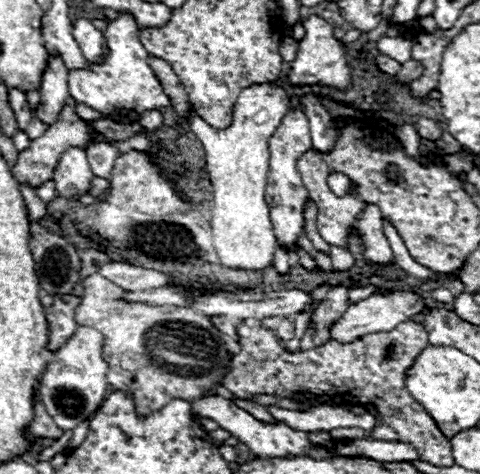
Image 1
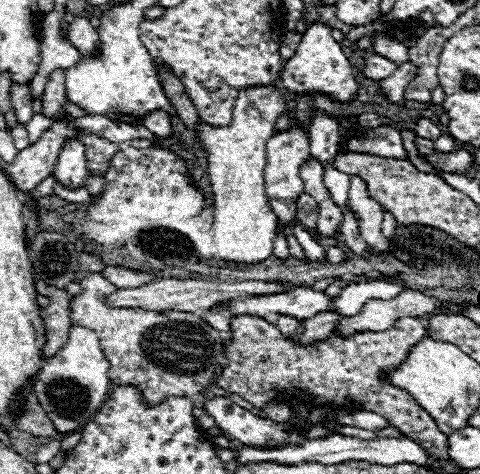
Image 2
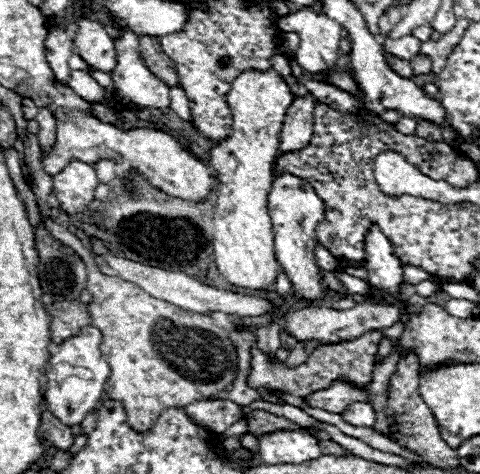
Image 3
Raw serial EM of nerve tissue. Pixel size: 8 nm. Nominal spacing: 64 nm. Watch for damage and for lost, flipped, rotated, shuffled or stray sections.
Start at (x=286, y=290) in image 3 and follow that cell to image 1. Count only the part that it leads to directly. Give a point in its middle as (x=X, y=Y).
(x=282, y=264)

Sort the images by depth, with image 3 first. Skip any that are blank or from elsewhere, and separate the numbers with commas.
3, 1, 2

